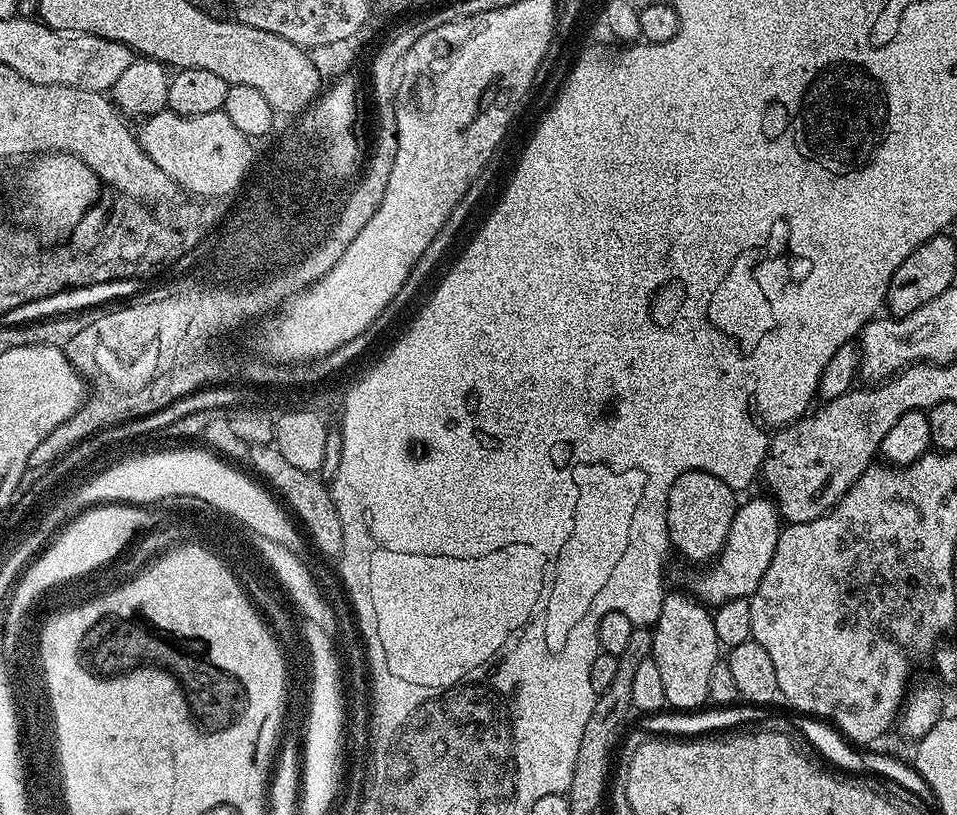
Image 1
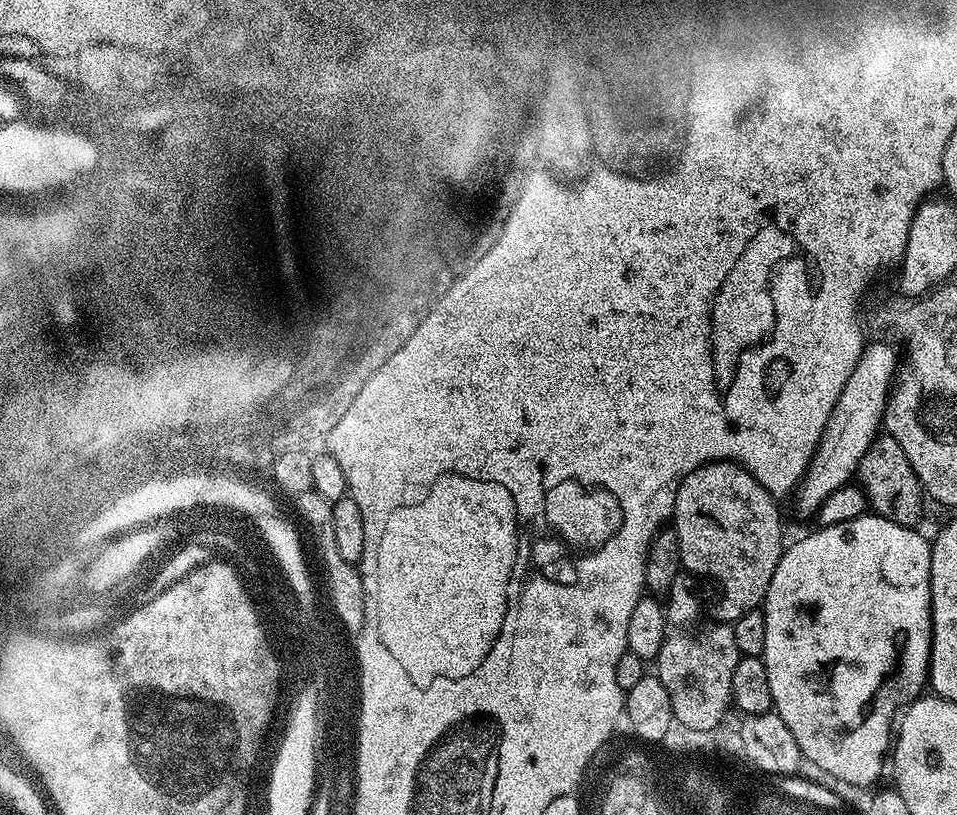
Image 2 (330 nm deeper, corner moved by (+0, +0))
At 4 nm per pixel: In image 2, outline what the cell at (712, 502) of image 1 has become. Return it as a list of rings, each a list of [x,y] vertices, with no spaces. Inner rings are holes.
[[[714,460],[701,466],[698,470],[694,470],[685,478],[678,486],[678,494],[676,495],[676,506],[674,509],[674,531],[678,538],[678,546],[680,547],[680,562],[685,569],[688,568],[692,572],[697,572],[700,576],[713,576],[714,579],[720,580],[720,584],[724,587],[724,597],[720,600],[720,605],[713,612],[710,612],[711,619],[721,622],[734,622],[738,618],[742,618],[742,614],[746,614],[750,610],[760,608],[766,598],[766,590],[770,586],[770,578],[774,578],[774,570],[780,561],[780,555],[783,554],[786,547],[786,539],[784,540],[784,528],[780,525],[780,508],[777,497],[771,496],[762,485],[749,474],[746,469],[740,467],[739,464],[730,460]]]

